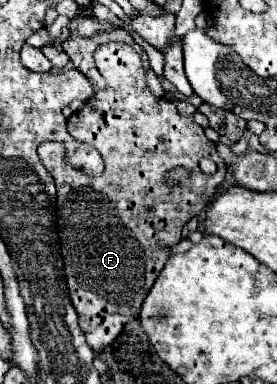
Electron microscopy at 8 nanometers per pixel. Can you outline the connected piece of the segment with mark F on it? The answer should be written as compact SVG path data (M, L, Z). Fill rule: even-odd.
M119 42L103 44L95 52L95 62L97 70L103 74L109 86L105 90L99 90L91 100L85 102L81 110L77 110L67 120L67 130L77 140L87 142L99 150L105 162L105 172L99 178L89 178L87 174L73 170L69 164L63 162L63 142L43 142L37 152L57 184L57 226L69 296L79 314L79 326L89 346L99 352L119 336L119 332L131 318L139 316L149 288L171 256L171 246L183 240L183 226L191 218L199 216L205 210L209 198L215 196L215 190L221 184L227 166L217 154L215 144L207 140L203 128L197 126L191 116L181 116L175 110L173 102L157 98L149 92L149 88L145 86L145 70L141 66L141 58L131 46ZM201 158L211 158L217 164L217 172L211 176L203 174L199 170ZM175 168L189 170L189 176L183 182L169 186L165 182L167 172ZM159 242L165 242L167 248L159 248Z

